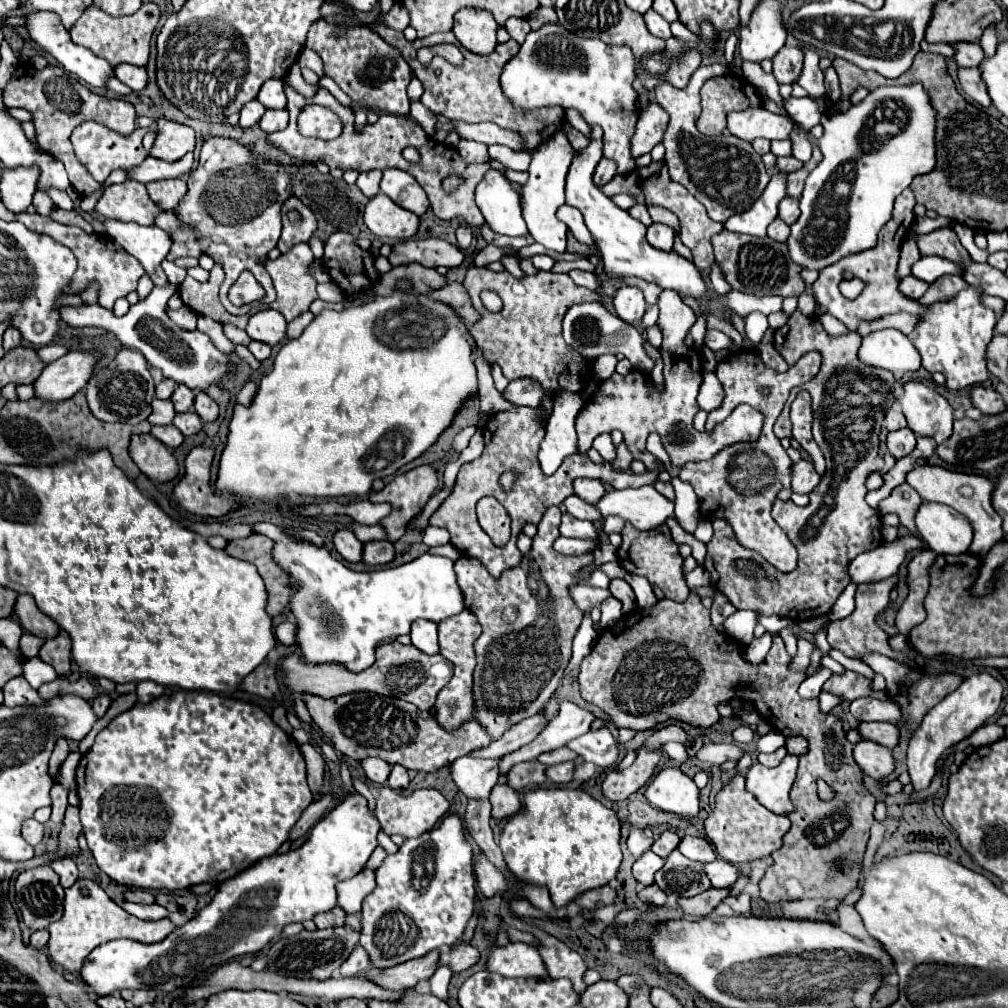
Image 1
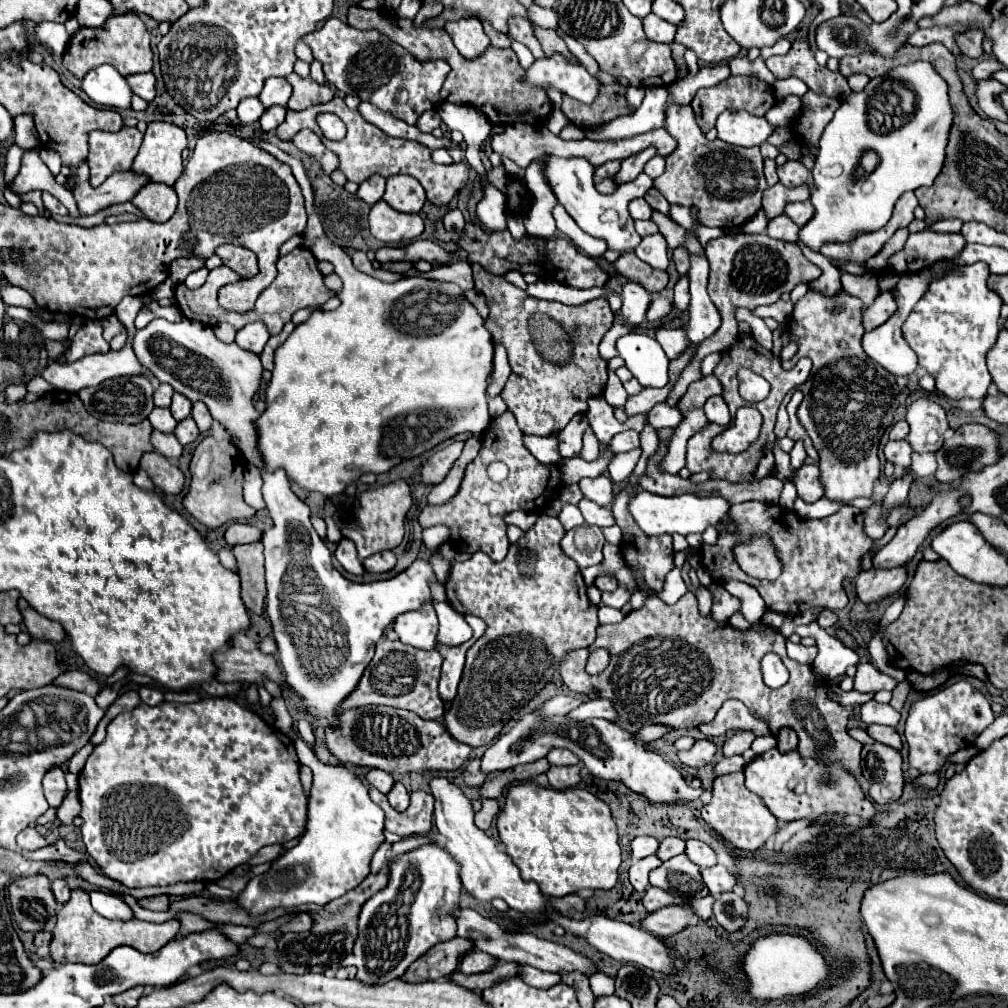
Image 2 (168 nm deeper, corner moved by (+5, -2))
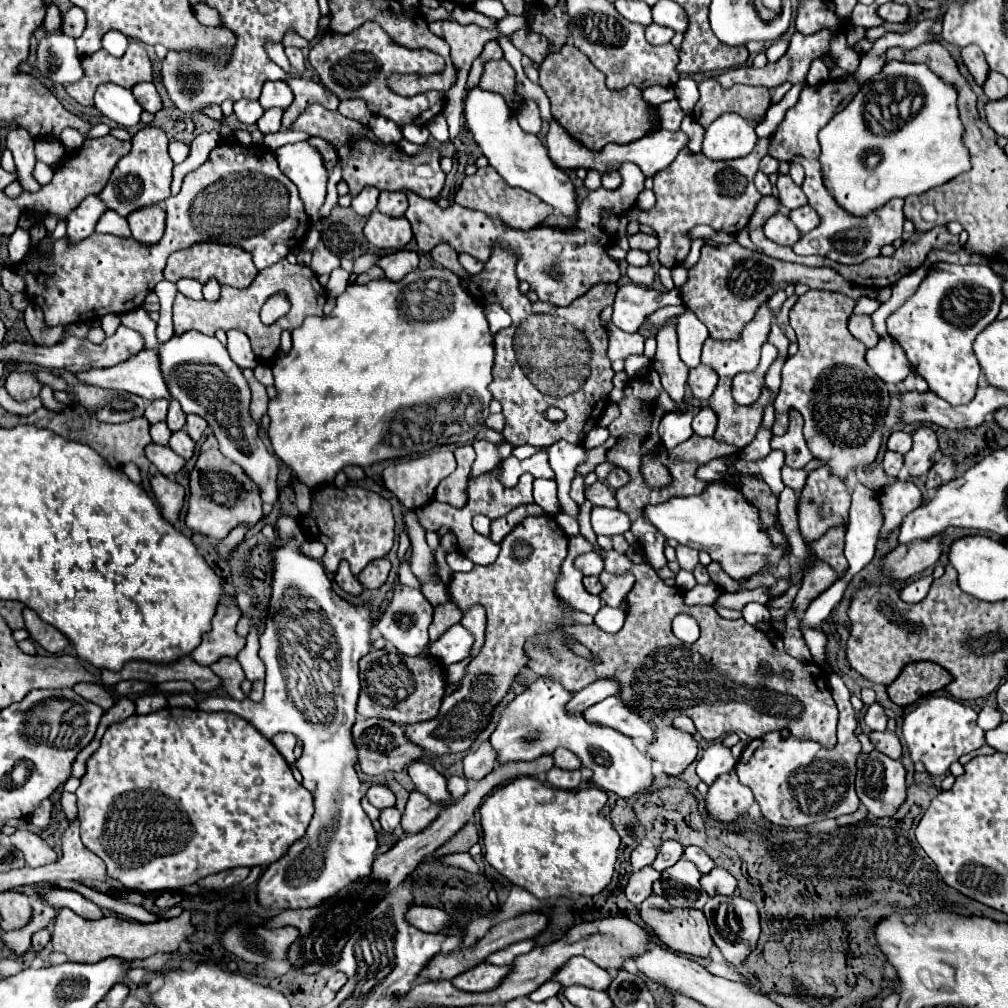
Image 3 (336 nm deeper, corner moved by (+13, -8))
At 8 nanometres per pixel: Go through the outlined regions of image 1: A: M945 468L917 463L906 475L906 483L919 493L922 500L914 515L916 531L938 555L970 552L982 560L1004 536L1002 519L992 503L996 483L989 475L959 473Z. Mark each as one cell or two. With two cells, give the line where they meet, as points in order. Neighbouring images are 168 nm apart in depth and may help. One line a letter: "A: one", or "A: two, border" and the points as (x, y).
A: two, border (922, 501), (948, 504), (968, 521), (972, 529), (968, 551)

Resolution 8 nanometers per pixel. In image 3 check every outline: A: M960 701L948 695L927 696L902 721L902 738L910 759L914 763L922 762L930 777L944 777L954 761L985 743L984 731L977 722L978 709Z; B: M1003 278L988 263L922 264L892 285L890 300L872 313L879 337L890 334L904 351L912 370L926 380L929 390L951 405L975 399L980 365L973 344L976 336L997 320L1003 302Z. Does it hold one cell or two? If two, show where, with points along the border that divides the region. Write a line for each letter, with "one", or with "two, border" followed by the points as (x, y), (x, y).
A: one
B: two, border (937, 263), (925, 275), (913, 293), (886, 318), (887, 333)

